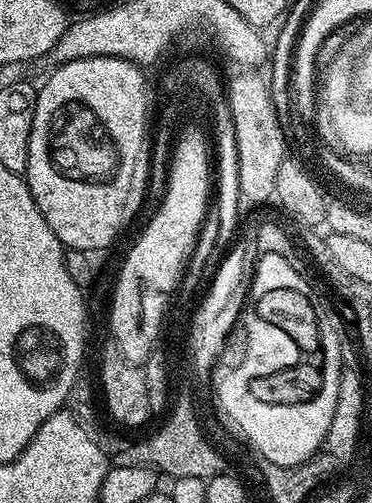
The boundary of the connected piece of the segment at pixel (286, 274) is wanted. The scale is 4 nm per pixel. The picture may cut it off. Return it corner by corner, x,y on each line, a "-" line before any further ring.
265,257
265,261
256,261
243,310
245,354
217,389
217,401
222,411
241,428
240,436
249,445
253,444
265,461
276,465
298,465
306,461
316,449
320,449
327,427
331,427
331,415
335,415
335,399
339,395
337,337
333,337
333,329
329,329
329,317
325,317
325,313
321,313
321,317
313,317
309,301
313,301
313,297
309,297
309,289
301,285
297,273
293,273
281,257

